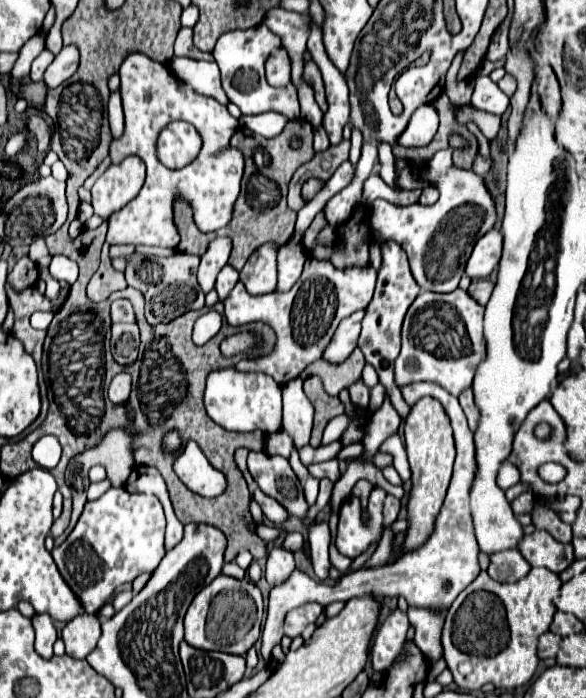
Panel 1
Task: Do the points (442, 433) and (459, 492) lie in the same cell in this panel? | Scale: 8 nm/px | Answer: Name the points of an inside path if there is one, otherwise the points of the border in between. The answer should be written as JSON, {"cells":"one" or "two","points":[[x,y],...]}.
{"cells":"two","points":[[439,511],[443,506],[443,501],[449,488],[454,460],[456,459],[453,428],[451,427],[450,417],[442,406]]}

